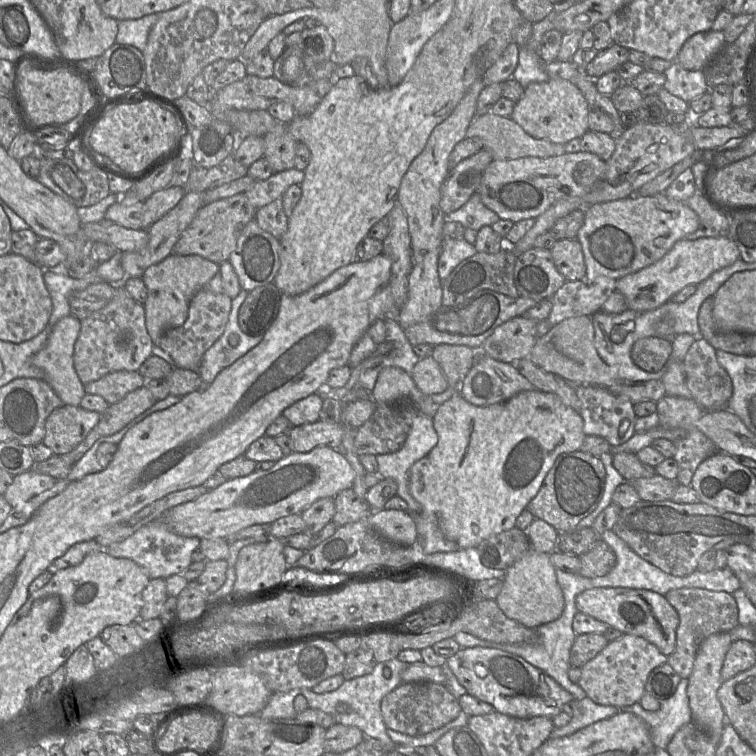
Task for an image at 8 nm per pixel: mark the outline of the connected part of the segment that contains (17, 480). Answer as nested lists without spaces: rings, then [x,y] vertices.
[[[30,469],[15,475],[12,484],[3,496],[12,507],[15,507],[18,504],[25,503],[33,496],[52,488],[57,481],[58,479],[52,476]]]

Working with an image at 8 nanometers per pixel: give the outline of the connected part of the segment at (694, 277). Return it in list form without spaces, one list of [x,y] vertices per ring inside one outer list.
[[[730,237],[681,239],[658,261],[616,280],[616,290],[625,297],[628,309],[636,312],[654,310],[667,303],[685,286],[698,285],[714,272],[732,265],[740,258],[738,247]]]

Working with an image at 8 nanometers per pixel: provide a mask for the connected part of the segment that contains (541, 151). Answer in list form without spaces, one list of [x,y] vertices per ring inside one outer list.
[[[491,111],[477,114],[474,117],[466,131],[466,137],[479,138],[482,141],[483,148],[489,150],[492,154],[493,160],[513,160],[522,157],[548,158],[565,153],[564,145],[545,139],[533,138],[511,117],[495,115]]]

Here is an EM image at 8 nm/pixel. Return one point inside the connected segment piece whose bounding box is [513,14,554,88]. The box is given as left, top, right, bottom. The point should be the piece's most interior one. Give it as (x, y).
(530, 69)

